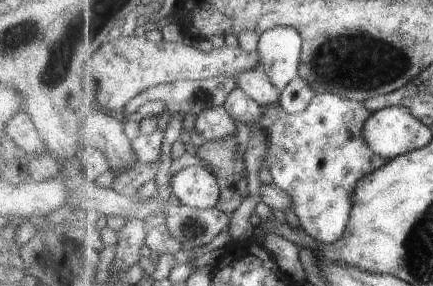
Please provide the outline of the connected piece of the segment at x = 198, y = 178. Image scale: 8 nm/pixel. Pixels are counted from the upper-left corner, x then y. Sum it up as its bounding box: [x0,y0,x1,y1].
[171,163,221,209]

